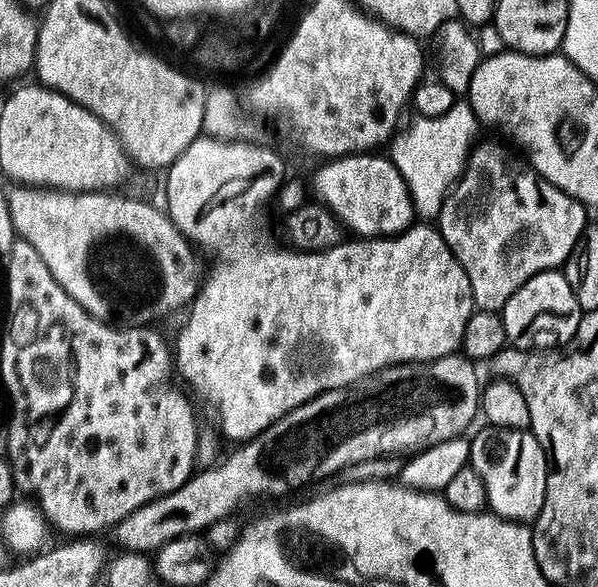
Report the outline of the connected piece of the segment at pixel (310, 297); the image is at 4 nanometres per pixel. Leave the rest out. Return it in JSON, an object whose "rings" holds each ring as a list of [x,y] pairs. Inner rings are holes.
{"rings":[[[206,133],[200,134],[199,138],[193,141],[193,145],[189,145],[189,149],[185,149],[185,153],[181,153],[181,157],[177,157],[177,161],[173,161],[165,171],[167,214],[171,216],[173,225],[177,225],[179,232],[204,256],[211,255],[212,259],[199,292],[189,304],[187,320],[184,321],[175,343],[173,339],[173,363],[178,376],[180,373],[193,390],[200,391],[211,402],[212,409],[219,414],[219,431],[225,438],[235,439],[234,441],[249,440],[321,393],[341,389],[345,385],[364,379],[366,375],[372,375],[375,371],[395,367],[398,363],[424,363],[430,359],[454,355],[462,348],[465,325],[469,325],[469,317],[477,308],[473,301],[469,277],[465,277],[465,269],[461,269],[457,257],[453,257],[449,245],[441,237],[438,229],[431,225],[412,225],[399,235],[384,235],[378,239],[351,237],[341,245],[324,251],[296,251],[287,245],[278,247],[270,229],[267,228],[267,215],[263,212],[263,206],[276,198],[276,191],[284,183],[283,159],[277,152],[270,151],[259,143],[243,142],[212,139]]]}

